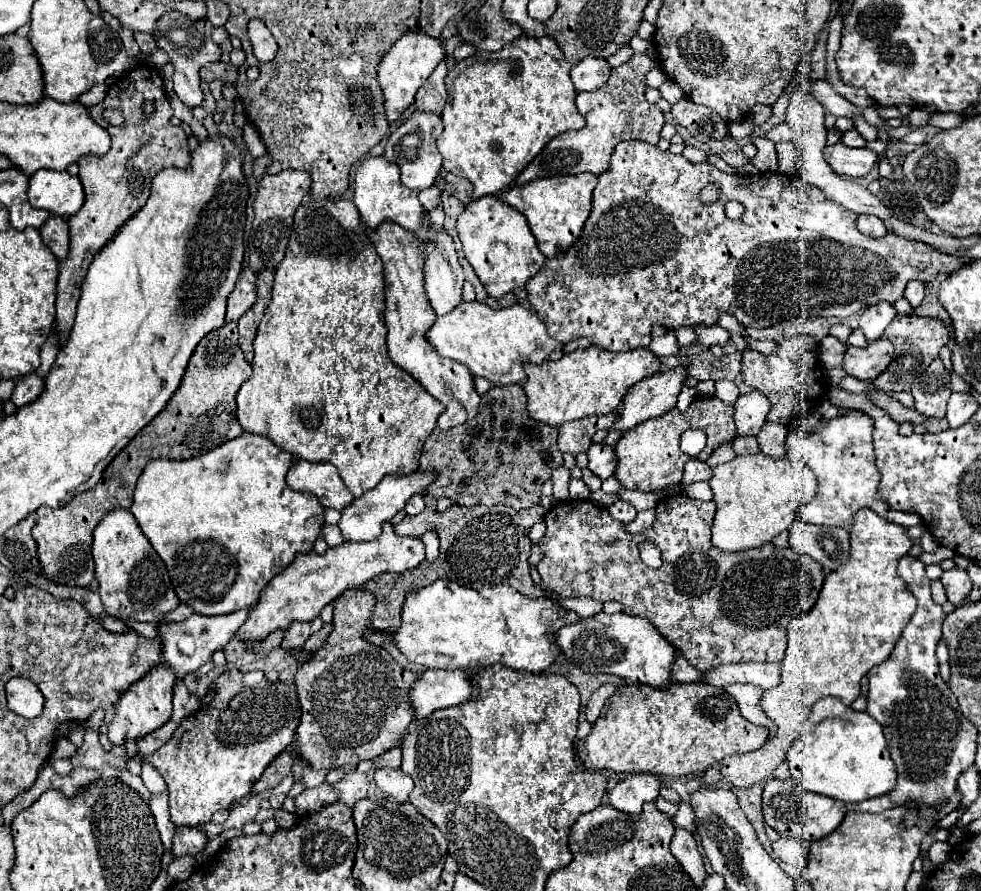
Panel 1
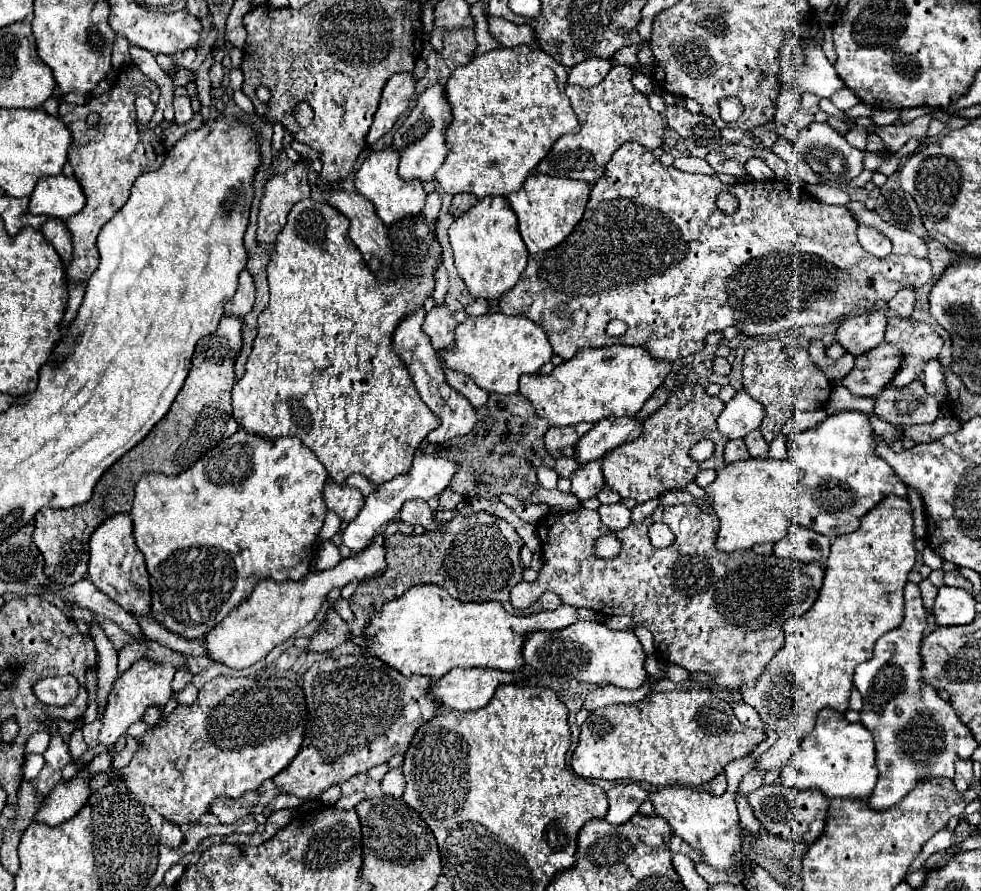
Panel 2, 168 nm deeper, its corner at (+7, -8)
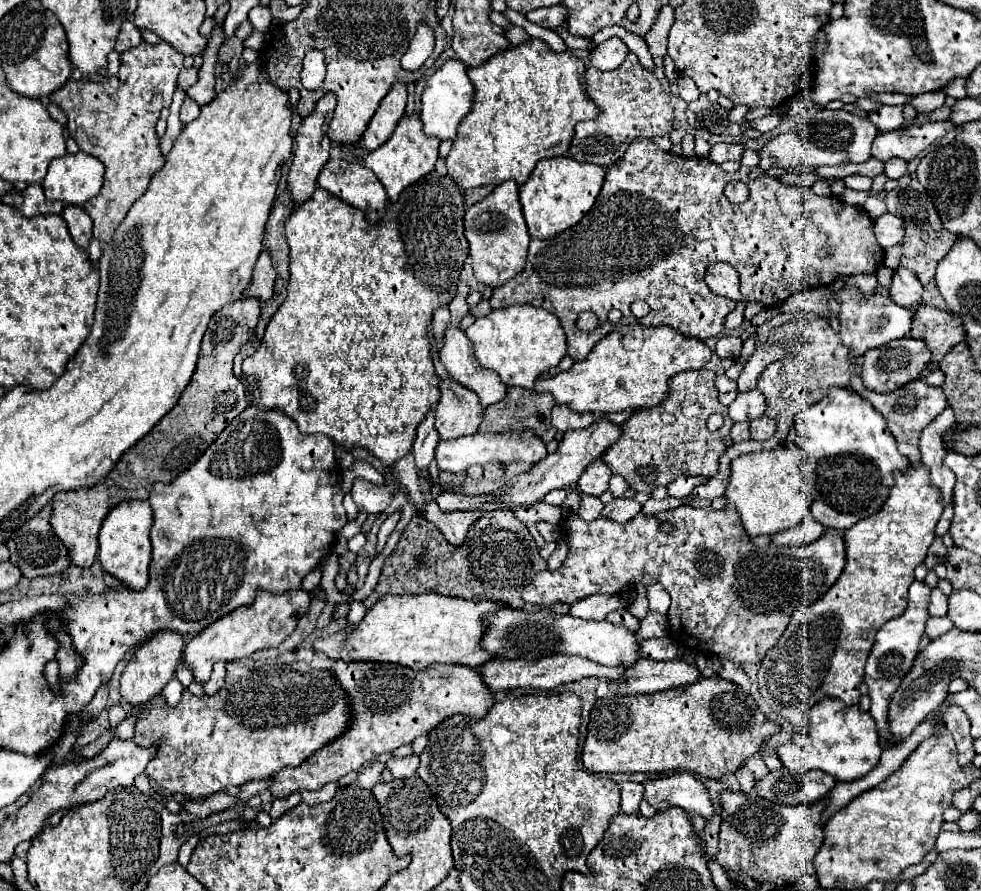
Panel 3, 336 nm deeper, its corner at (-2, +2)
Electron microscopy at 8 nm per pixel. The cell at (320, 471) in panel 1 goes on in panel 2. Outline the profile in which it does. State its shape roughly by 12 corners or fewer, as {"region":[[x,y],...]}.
{"region":[[331,478],[323,486],[323,502],[343,522],[359,514],[363,494],[337,486]]}

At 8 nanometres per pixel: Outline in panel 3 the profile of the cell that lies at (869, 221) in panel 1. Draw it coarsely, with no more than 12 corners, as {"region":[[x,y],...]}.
{"region":[[894,214],[874,220],[874,234],[882,248],[904,238],[904,222]]}

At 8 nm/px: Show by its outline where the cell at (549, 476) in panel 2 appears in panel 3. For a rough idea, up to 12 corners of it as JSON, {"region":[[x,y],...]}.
{"region":[[532,430],[442,440],[436,462],[464,472],[472,464],[528,462],[546,446]]}

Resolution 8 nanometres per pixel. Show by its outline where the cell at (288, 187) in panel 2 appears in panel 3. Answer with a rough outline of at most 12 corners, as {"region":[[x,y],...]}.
{"region":[[324,94],[296,132],[288,186],[310,198],[330,156],[336,96]]}

